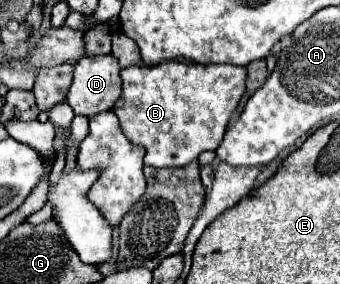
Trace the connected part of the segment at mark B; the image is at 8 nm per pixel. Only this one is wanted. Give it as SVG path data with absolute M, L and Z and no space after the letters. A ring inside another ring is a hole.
M163 62L157 66L129 66L121 70L123 90L111 112L121 122L123 134L135 142L145 146L145 164L155 168L177 168L185 166L199 158L205 150L215 150L223 138L223 130L227 128L231 114L239 106L239 100L245 92L245 68L239 66L203 66L203 64L187 64L187 62Z

